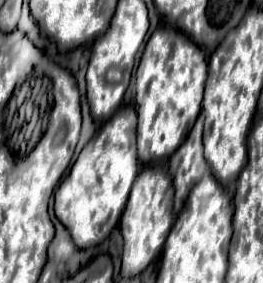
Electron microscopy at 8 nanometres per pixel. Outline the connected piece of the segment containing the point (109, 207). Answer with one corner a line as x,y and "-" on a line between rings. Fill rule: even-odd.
122,107
82,149
80,157
70,169
70,175
54,193
54,213
70,231
74,243
80,249
100,245
118,225
138,171
140,163
136,155
136,111
134,107

